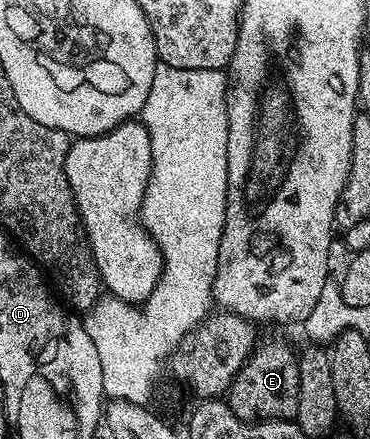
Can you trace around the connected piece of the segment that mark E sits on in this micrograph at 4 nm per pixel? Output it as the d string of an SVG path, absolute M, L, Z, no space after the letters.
M284 342L257 345L236 374L226 394L228 406L244 422L265 422L275 418L295 419L299 406L299 368L297 355Z

